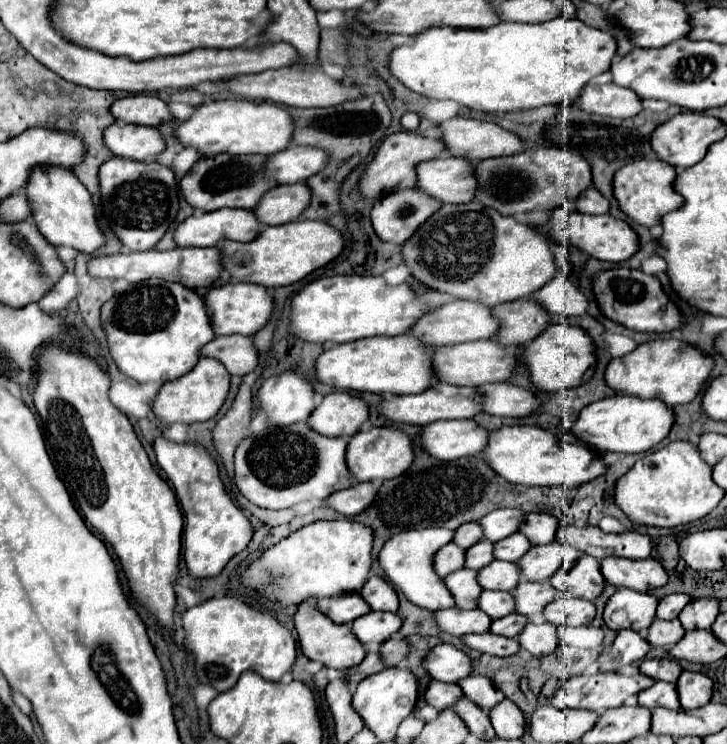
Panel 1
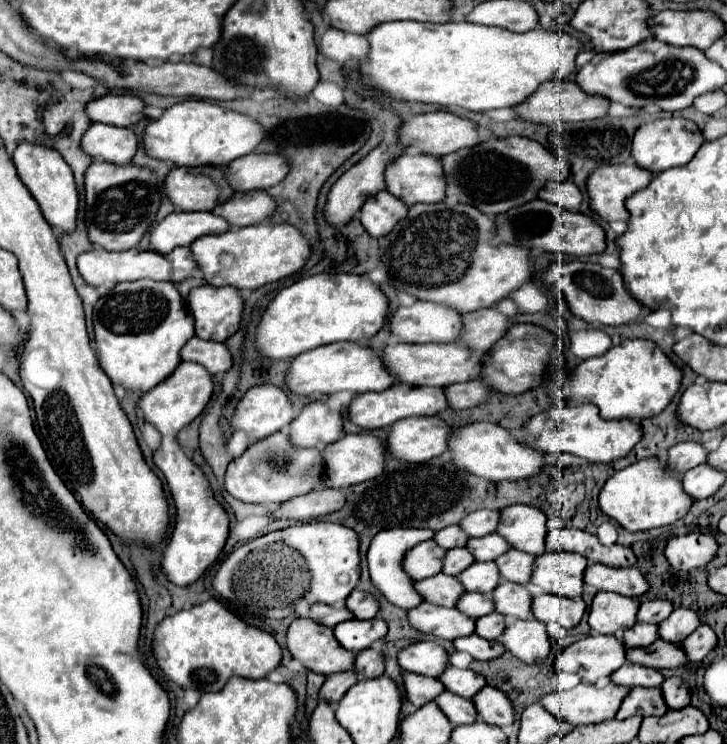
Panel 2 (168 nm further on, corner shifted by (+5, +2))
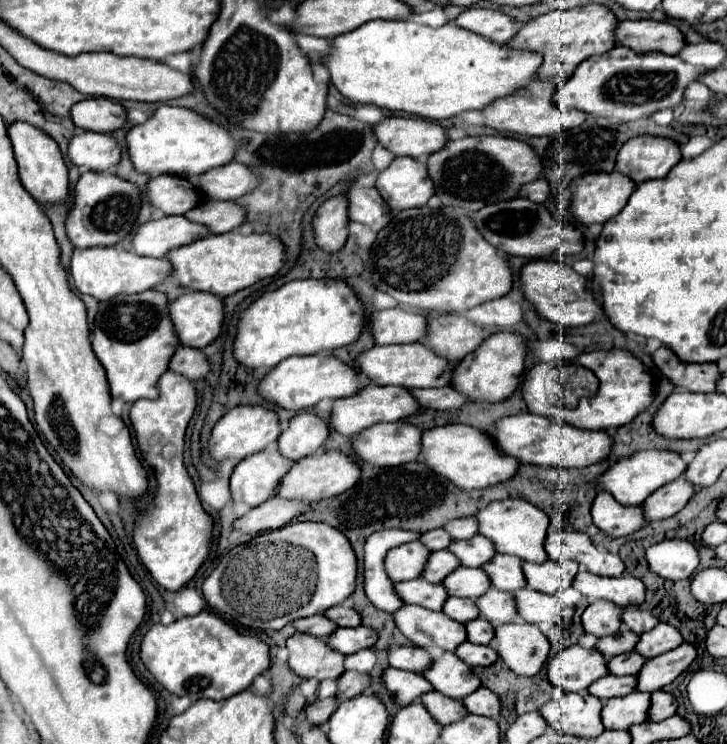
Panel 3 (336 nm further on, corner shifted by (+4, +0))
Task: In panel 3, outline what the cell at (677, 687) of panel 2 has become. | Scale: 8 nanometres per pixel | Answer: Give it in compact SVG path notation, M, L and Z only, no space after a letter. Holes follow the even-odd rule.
M654 691L650 697L650 709L648 709L648 721L664 721L676 713L676 699L670 693Z

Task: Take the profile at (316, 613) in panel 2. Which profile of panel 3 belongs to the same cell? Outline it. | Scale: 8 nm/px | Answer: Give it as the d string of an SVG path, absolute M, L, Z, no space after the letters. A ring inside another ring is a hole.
M314 615L314 617L304 617L292 623L294 629L298 633L306 633L306 635L314 635L314 637L328 637L336 625L330 623L324 615Z

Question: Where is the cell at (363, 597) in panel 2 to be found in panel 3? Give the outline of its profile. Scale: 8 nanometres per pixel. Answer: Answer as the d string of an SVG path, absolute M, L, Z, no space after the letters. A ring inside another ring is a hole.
M332 607L324 613L324 617L328 617L338 627L358 627L362 623L352 607Z

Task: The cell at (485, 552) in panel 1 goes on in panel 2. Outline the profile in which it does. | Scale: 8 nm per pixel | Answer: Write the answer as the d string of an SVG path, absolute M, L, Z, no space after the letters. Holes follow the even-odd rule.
M461 547L461 549L449 549L447 555L445 555L445 567L443 567L443 573L449 573L449 575L459 575L461 571L465 571L469 565L473 565L475 557L473 553L467 549L467 547Z

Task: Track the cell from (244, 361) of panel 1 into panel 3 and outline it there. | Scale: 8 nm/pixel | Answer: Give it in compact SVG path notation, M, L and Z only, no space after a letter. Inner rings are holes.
M178 347L174 357L170 359L168 369L178 375L184 375L190 381L198 381L210 373L210 363L202 351Z

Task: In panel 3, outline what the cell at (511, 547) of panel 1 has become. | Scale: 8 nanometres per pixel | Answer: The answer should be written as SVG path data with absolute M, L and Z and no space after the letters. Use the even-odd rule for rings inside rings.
M474 535L466 541L452 541L448 545L448 551L454 553L464 567L480 567L496 555L494 545L490 545L490 541L486 541L486 537L482 535Z

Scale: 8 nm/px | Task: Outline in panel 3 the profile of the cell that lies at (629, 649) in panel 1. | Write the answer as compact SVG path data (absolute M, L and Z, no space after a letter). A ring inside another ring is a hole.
M580 645L562 649L548 663L548 681L564 691L582 691L604 675L606 661L602 661L594 649L584 649Z

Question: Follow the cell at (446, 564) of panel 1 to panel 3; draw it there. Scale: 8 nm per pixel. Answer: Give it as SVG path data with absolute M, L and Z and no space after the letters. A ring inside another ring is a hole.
M410 541L404 545L398 545L386 553L386 573L388 577L398 583L398 581L410 581L420 577L426 561L428 561L430 551L418 545L418 541Z

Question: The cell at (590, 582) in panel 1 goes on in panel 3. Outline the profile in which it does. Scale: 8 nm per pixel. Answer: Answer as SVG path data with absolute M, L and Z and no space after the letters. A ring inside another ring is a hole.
M546 559L544 563L522 563L522 569L526 575L526 585L530 589L556 595L558 591L572 585L574 575L578 571L578 563L574 561L556 563Z

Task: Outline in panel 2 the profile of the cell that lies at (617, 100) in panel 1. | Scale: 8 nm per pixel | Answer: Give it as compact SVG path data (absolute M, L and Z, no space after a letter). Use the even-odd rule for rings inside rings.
M572 75L567 83L549 81L543 83L525 103L517 105L515 111L521 119L533 121L533 123L567 123L567 121L587 121L587 119L599 119L605 117L611 107L611 101L603 95L585 95L585 91L575 83L575 75Z

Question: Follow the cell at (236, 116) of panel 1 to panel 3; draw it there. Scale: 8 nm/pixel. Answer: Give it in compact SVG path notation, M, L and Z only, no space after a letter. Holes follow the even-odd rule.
M162 105L156 113L142 125L136 125L126 135L128 155L138 173L168 173L184 179L202 175L206 169L230 163L234 157L234 137L224 127L208 121L206 117L182 109Z

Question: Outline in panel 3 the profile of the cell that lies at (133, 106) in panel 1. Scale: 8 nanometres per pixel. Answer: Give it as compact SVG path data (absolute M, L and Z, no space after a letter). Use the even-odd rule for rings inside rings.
M106 97L78 101L78 105L70 109L70 115L74 125L84 131L112 133L126 123L124 107Z

